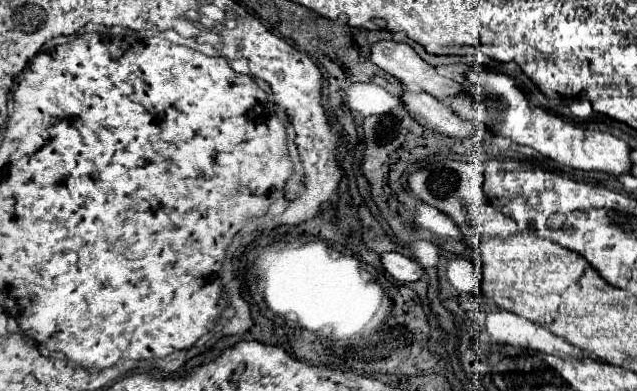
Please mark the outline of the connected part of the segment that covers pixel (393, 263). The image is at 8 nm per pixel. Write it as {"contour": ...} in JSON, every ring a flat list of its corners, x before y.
{"contour":[[381,253,379,255,381,259,381,265,383,269,397,281,401,283,409,283,409,281,417,281,421,279,425,273,423,273,423,267,417,265,413,259,401,255,401,253]]}

